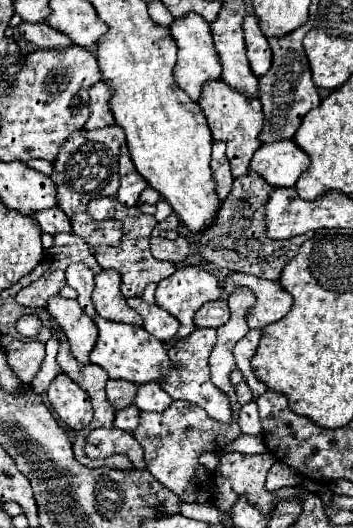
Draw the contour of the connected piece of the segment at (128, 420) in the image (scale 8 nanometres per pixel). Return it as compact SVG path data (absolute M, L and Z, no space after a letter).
M131 405L127 409L121 409L121 411L115 413L113 425L117 429L123 429L123 431L129 431L131 433L137 427L137 423L139 423L139 409L135 405Z

